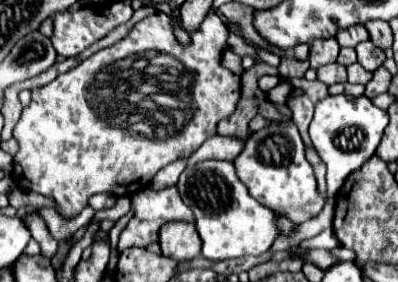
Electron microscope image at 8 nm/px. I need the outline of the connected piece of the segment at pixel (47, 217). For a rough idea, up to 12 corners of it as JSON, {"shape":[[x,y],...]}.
{"shape":[[91,206],[77,218],[63,220],[55,208],[39,208],[57,242],[73,238],[91,222]]}

